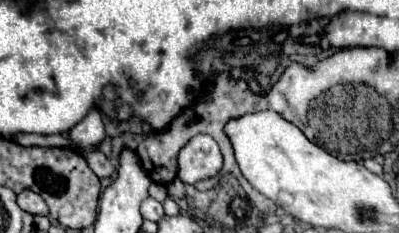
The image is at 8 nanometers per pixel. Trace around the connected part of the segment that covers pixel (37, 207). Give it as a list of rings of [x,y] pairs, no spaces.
[[[21,191],[17,195],[17,203],[23,211],[27,211],[31,215],[45,215],[45,217],[49,215],[47,205],[43,203],[43,199],[39,199],[39,195],[35,195],[33,191]]]

